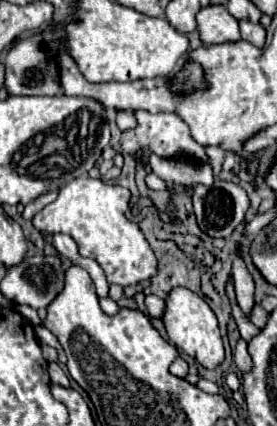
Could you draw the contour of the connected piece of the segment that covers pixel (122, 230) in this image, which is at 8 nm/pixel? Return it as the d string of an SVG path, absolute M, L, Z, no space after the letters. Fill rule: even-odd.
M80 176L60 188L58 198L34 216L34 226L46 232L62 232L76 240L80 254L94 258L110 284L134 286L148 282L158 274L158 260L140 230L140 226L126 218L130 206L130 190L118 184L106 184L100 178Z

